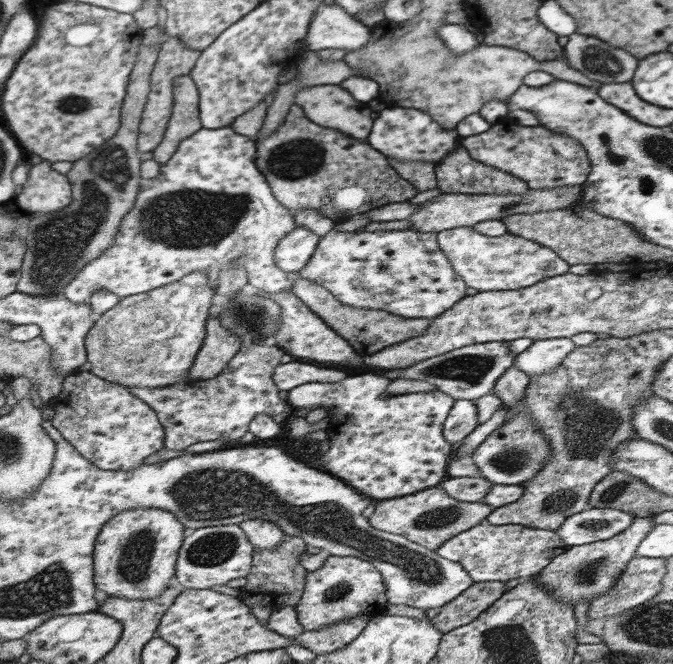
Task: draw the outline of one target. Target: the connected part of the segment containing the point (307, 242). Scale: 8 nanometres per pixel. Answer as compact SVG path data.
M293 227L291 232L276 246L276 267L283 272L299 272L312 258L320 238L304 227Z

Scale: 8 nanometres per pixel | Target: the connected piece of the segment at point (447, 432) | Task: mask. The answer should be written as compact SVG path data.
M455 400L447 418L444 420L444 439L451 444L460 442L475 428L477 424L476 418L476 405L473 401Z

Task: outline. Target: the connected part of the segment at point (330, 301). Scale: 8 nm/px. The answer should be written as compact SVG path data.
M297 279L292 284L292 293L308 305L308 310L313 312L325 325L344 338L353 348L363 350L365 354L373 354L385 346L389 346L408 338L419 336L427 326L431 326L433 319L407 319L394 316L381 310L365 310L366 308L352 307L338 301L328 290L321 285L305 279Z

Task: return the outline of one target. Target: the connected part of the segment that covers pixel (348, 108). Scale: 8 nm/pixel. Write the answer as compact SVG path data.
M334 84L304 86L294 96L294 104L300 106L304 115L316 125L337 129L360 141L367 140L372 128L371 118L375 118L375 116L371 116L371 109L367 108L367 104L361 104L361 101L354 98L347 90Z

